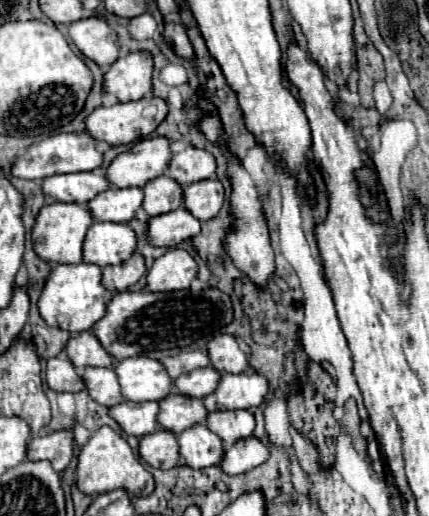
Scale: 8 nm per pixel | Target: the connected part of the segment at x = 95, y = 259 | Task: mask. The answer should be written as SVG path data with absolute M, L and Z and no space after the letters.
M95 220L95 224L91 224L87 232L87 240L83 246L83 262L105 268L129 260L135 250L137 234L129 224Z

